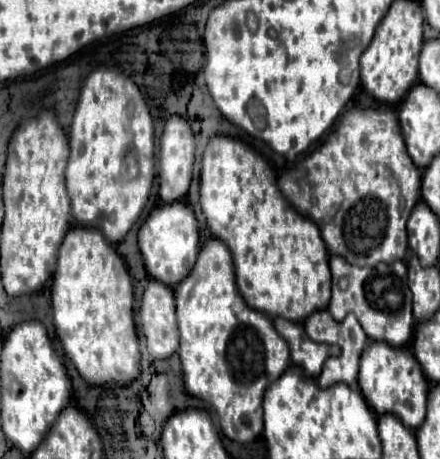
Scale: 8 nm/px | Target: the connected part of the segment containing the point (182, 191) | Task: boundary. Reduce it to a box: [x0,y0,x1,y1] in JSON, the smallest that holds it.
[159,115,195,201]

